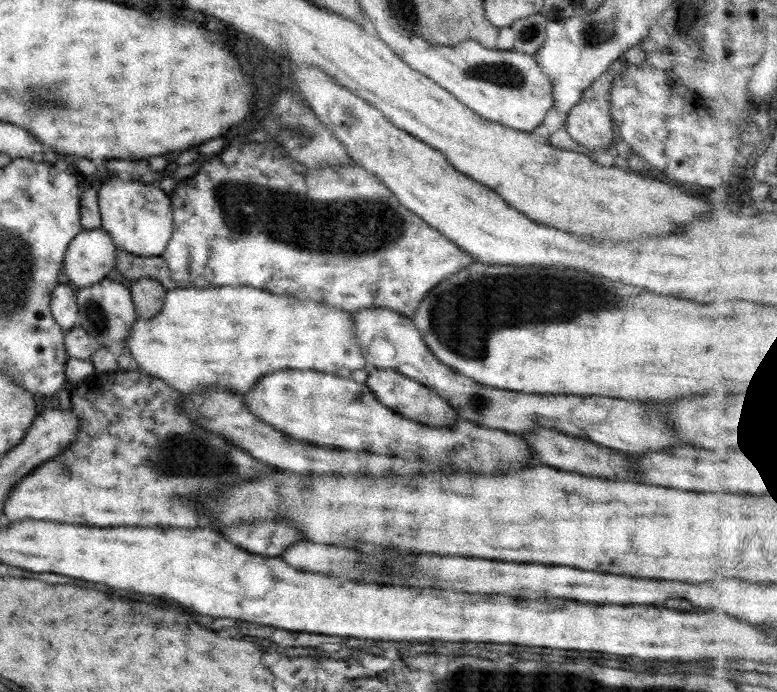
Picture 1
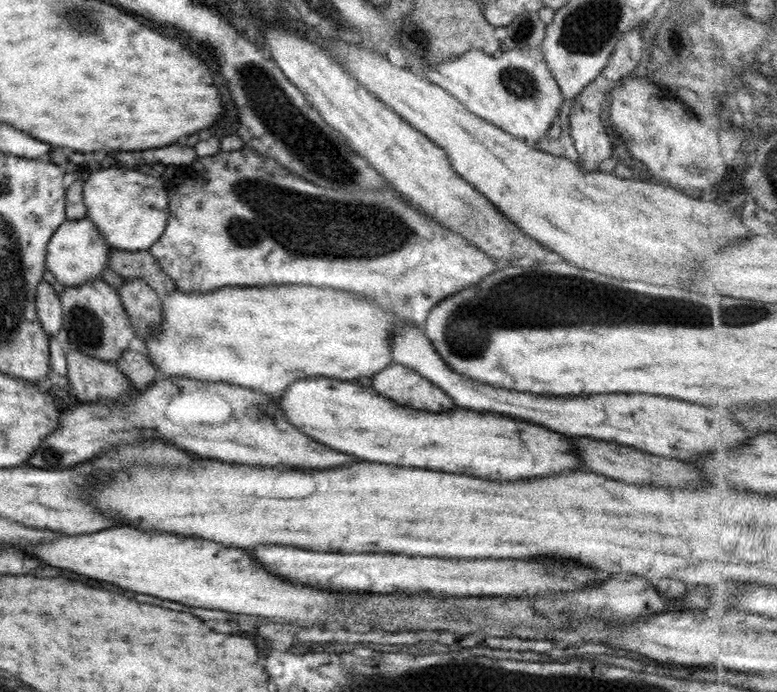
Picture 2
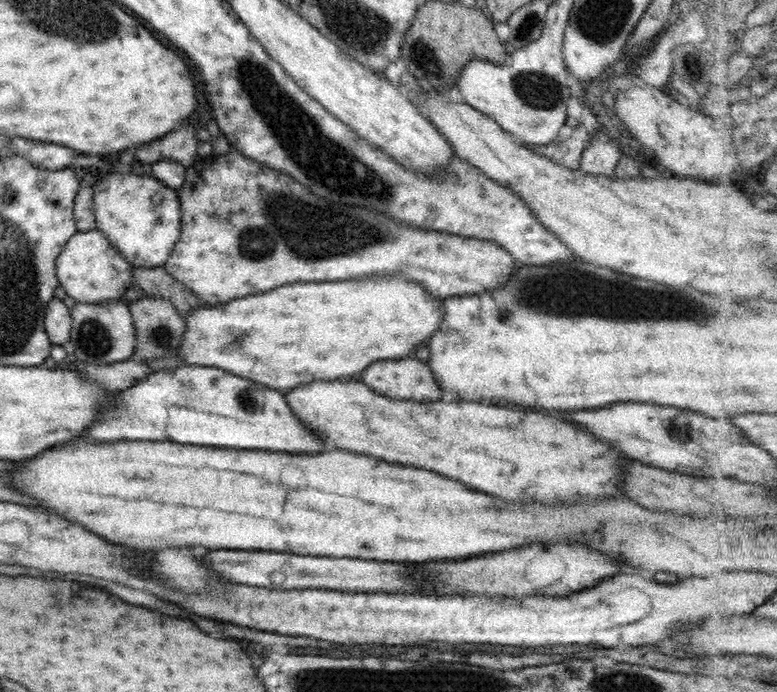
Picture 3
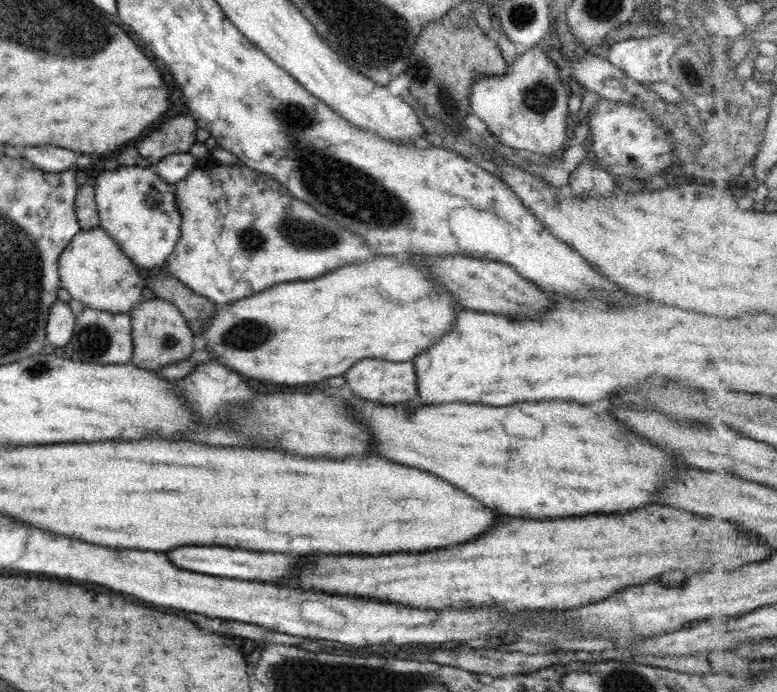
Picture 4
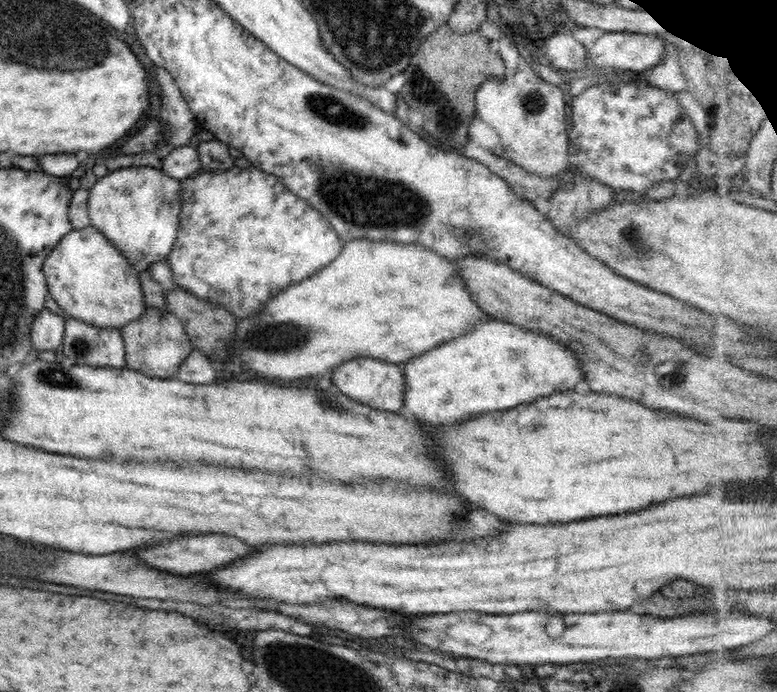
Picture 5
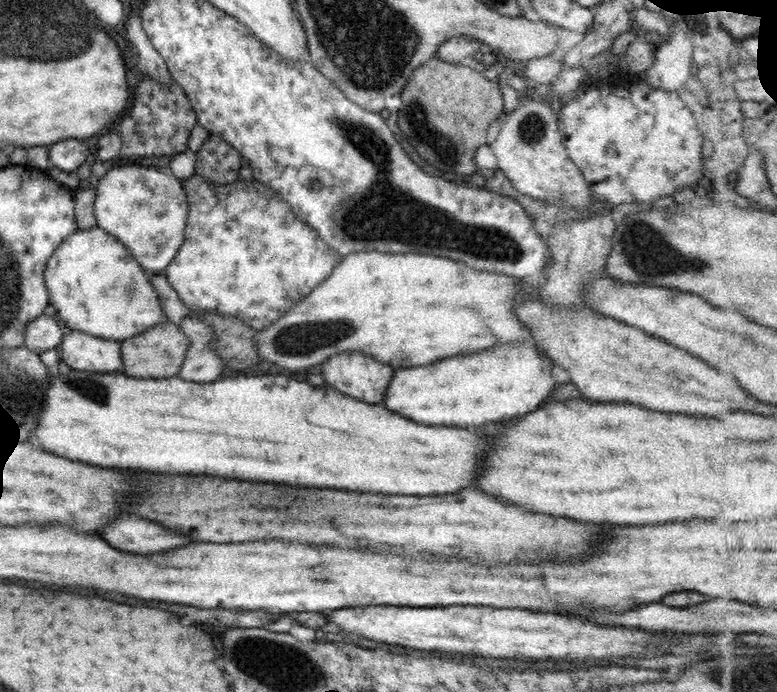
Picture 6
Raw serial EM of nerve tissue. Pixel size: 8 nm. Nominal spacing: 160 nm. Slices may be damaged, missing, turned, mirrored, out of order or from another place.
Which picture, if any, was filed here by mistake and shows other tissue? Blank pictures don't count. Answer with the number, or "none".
none

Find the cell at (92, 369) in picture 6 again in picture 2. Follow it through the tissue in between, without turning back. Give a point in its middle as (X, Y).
(95, 321)

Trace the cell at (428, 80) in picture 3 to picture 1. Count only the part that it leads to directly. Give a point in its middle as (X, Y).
(425, 5)

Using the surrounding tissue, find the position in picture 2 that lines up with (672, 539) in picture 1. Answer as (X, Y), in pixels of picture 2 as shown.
(674, 537)

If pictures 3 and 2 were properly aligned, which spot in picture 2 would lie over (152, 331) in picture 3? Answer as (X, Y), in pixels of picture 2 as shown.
(144, 328)

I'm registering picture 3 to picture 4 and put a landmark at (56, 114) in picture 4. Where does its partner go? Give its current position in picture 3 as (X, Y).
(64, 109)

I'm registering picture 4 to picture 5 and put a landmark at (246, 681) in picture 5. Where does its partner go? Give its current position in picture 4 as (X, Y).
(239, 688)

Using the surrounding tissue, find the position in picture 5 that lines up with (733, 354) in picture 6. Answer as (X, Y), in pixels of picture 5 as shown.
(726, 349)

